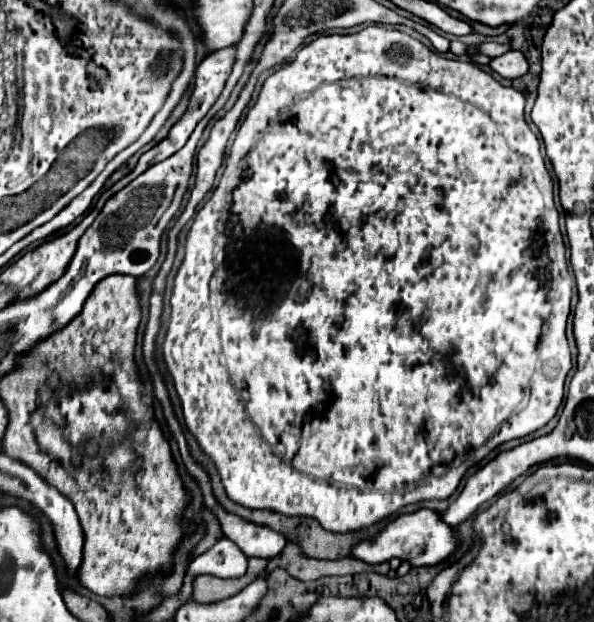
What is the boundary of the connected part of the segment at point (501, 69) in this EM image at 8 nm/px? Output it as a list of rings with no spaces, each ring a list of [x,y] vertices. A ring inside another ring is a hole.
[[[508,51],[500,57],[494,57],[490,61],[490,67],[492,71],[496,71],[498,75],[506,77],[506,79],[516,79],[516,77],[522,77],[528,73],[528,59],[524,57],[524,53],[520,51]]]

